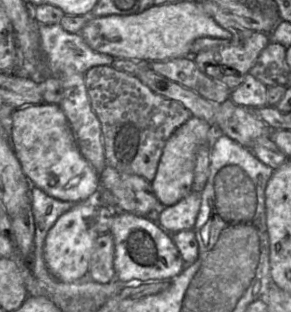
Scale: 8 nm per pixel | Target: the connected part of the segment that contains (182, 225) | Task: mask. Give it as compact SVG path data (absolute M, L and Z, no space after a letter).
M191 191L176 204L161 207L157 223L171 234L183 230L192 230L195 226L200 207L200 193Z

